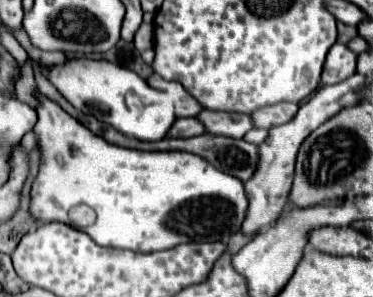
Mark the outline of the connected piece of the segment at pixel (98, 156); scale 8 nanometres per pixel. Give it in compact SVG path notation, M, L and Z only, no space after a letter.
M35 90L35 98L39 100L39 120L33 130L39 136L41 168L31 190L31 214L37 220L69 224L69 208L77 204L87 204L97 214L95 224L83 228L91 236L91 240L101 246L129 248L135 252L167 250L183 242L225 240L241 230L247 212L247 198L243 182L239 182L237 178L215 170L213 164L209 164L197 154L179 150L143 152L109 144L103 138L95 136L89 128L79 124L57 102L49 100L39 90Z

